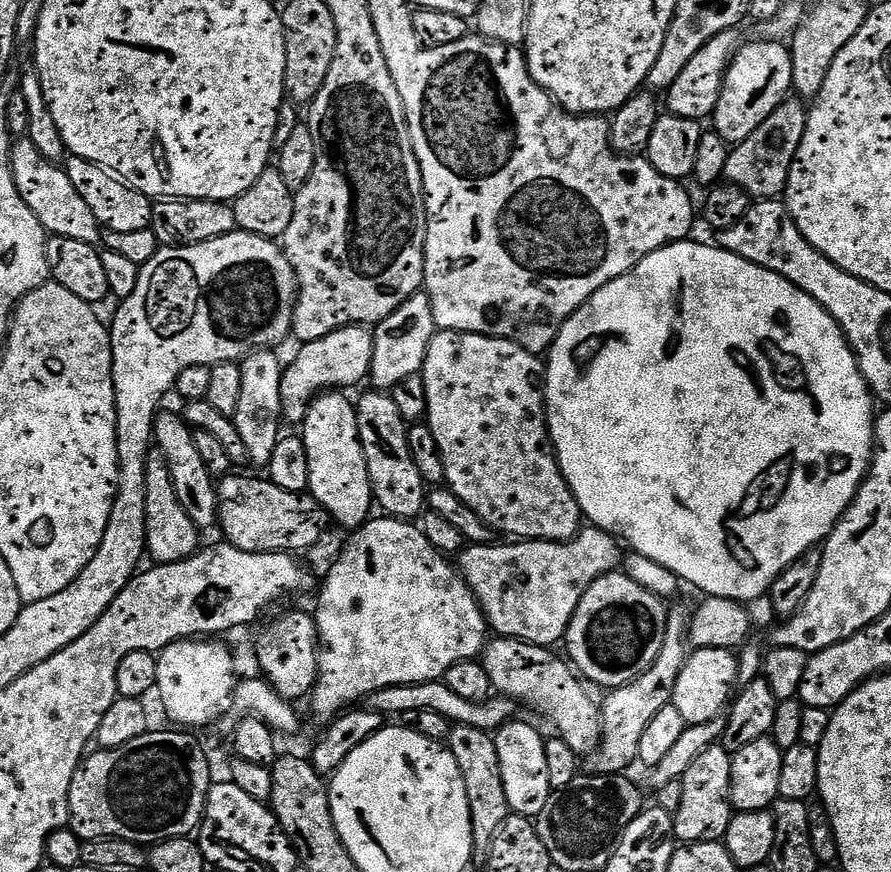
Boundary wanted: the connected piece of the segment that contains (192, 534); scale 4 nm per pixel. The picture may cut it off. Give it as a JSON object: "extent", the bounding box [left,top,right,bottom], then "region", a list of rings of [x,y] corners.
{"extent":[146,450,202,564],"region":[[[154,450],[146,458],[146,542],[148,543],[146,552],[149,557],[153,556],[156,564],[173,564],[182,562],[190,558],[194,553],[200,551],[202,547],[201,529],[190,522],[190,514],[182,510],[182,502],[178,502],[178,494],[174,490],[174,478],[170,478],[170,466],[166,458],[159,450]]]}

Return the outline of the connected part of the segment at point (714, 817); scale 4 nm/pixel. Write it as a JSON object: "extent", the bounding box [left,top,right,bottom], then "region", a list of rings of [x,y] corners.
{"extent":[674,746,734,844],"region":[[[713,746],[694,759],[686,770],[682,786],[682,806],[674,814],[674,830],[677,841],[684,844],[711,844],[723,841],[734,815],[731,802],[732,758],[722,746]]]}

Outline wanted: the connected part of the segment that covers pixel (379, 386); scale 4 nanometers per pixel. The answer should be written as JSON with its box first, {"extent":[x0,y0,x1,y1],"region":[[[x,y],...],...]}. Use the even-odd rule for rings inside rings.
{"extent":[370,290,437,390],"region":[[[423,290],[411,296],[402,306],[398,306],[394,314],[390,314],[385,320],[375,325],[372,332],[374,358],[370,373],[371,387],[376,390],[390,390],[398,386],[402,378],[421,375],[428,347],[437,331],[432,303],[428,293]]]}

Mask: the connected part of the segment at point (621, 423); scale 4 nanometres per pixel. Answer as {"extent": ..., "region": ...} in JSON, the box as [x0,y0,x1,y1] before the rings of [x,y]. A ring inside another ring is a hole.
{"extent":[542,239,874,602],"region":[[[695,239],[679,240],[676,244],[667,244],[665,248],[654,250],[642,262],[638,262],[634,268],[602,286],[591,298],[589,298],[578,311],[562,326],[558,338],[553,342],[546,356],[546,371],[542,381],[544,393],[544,410],[548,417],[548,438],[554,449],[556,461],[560,463],[560,473],[564,475],[564,481],[570,486],[574,498],[578,502],[583,519],[593,528],[601,528],[615,536],[617,541],[623,542],[631,551],[642,554],[670,570],[680,577],[685,585],[693,584],[698,591],[704,592],[705,597],[717,596],[737,602],[749,602],[759,596],[769,595],[772,583],[780,577],[802,554],[813,551],[817,546],[827,541],[828,535],[836,529],[840,519],[844,517],[856,492],[864,483],[872,462],[874,451],[874,397],[860,373],[860,363],[856,361],[856,354],[848,345],[848,339],[844,337],[844,331],[838,326],[834,317],[824,309],[810,294],[806,294],[798,286],[791,284],[786,278],[742,258],[738,254],[728,252],[725,248],[712,244],[695,244]]]}

